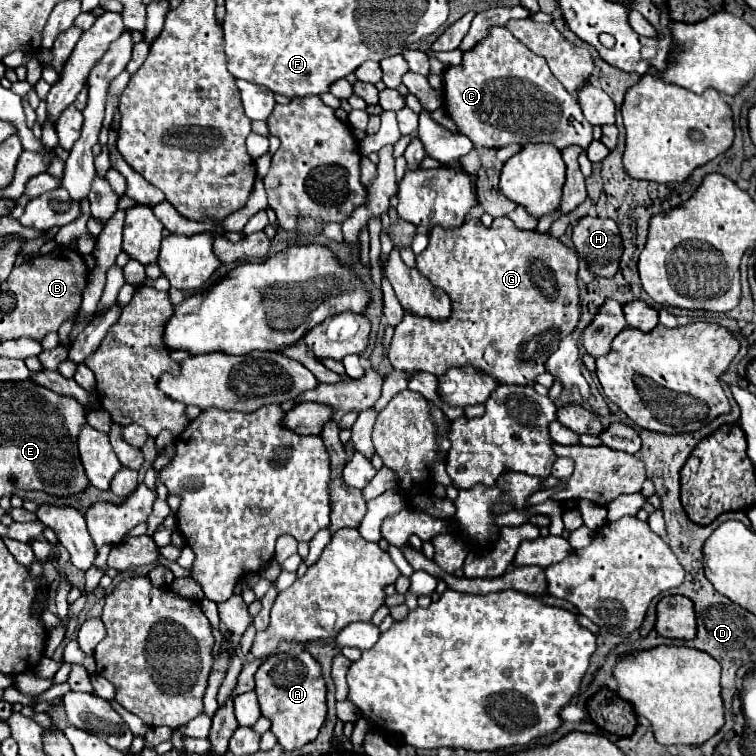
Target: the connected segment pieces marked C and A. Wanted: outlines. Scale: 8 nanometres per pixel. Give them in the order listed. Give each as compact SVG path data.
M503 26L491 28L485 40L465 52L461 66L445 70L443 108L477 146L553 144L563 150L575 144L587 150L593 142L593 126L587 124L575 96L555 80L541 56L519 44Z
M287 652L269 656L255 674L255 692L261 714L271 720L271 732L285 750L295 750L315 740L327 716L327 686L319 662L307 652Z

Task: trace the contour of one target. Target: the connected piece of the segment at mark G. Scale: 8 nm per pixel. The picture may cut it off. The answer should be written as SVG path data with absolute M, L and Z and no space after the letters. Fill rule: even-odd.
M507 216L495 218L489 228L477 218L469 218L463 226L453 230L435 226L429 234L427 250L417 256L417 270L449 294L453 314L445 322L435 322L405 312L403 322L395 328L389 348L393 372L384 379L381 396L373 404L373 410L379 414L395 395L407 389L409 378L417 372L441 376L453 366L471 364L495 376L501 384L527 386L535 382L535 378L545 372L545 362L551 352L555 352L561 338L571 334L579 322L581 300L577 286L577 264L577 254L557 238L535 230L519 230Z

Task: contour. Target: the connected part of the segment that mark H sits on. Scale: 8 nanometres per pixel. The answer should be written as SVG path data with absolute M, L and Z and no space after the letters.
M585 216L573 228L573 244L579 258L595 276L611 278L619 270L623 254L621 234L613 220Z

